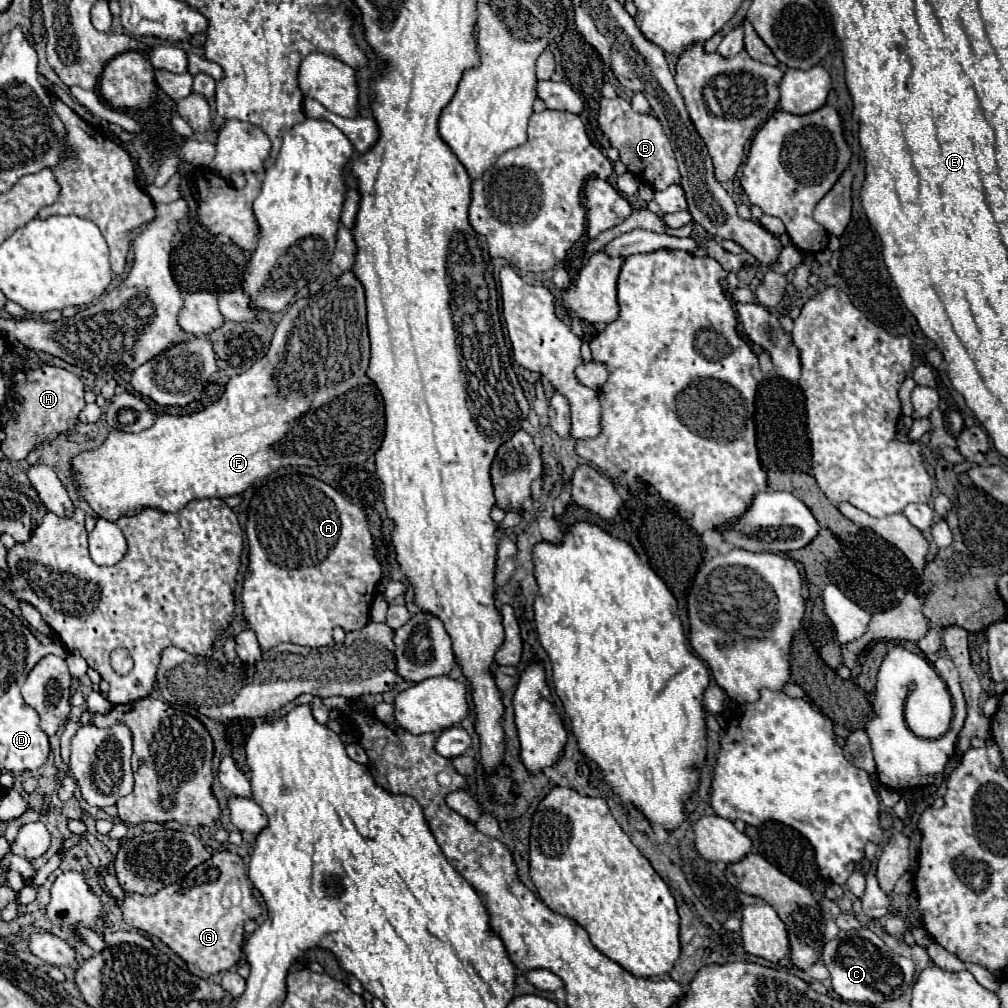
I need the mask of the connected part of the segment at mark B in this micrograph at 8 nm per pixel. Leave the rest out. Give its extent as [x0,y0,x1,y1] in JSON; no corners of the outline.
[598,97,680,191]

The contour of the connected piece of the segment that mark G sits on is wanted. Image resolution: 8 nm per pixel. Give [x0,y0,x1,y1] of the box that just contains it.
[122,851,262,973]

